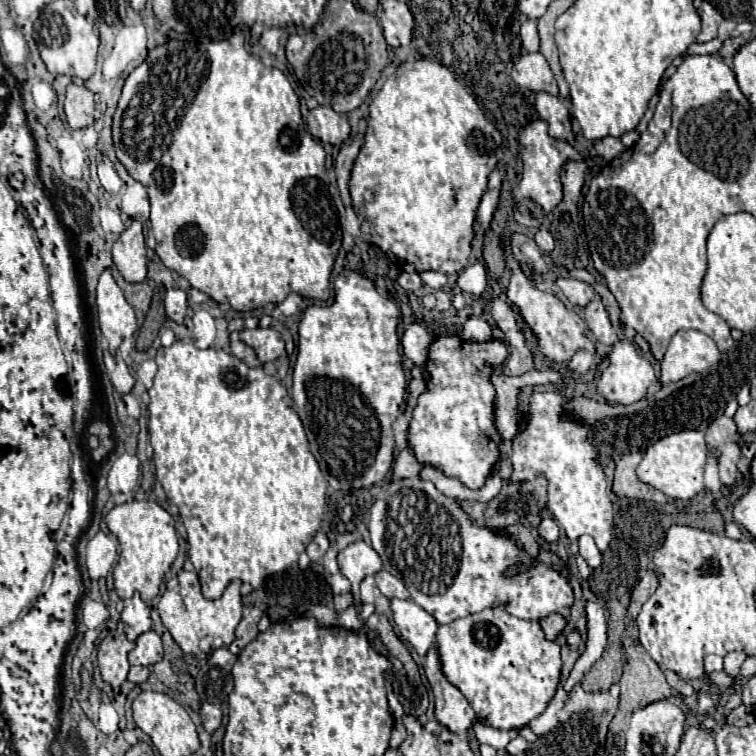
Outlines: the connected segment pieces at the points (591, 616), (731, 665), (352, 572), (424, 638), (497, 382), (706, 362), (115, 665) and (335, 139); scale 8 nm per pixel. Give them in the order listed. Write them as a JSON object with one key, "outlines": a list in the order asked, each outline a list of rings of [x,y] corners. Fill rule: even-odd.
{"outlines":[[[[587,604],[587,640],[585,640],[585,650],[579,656],[579,660],[575,662],[569,680],[565,682],[567,692],[573,688],[573,684],[577,684],[583,674],[595,664],[597,658],[601,658],[603,648],[607,644],[607,622],[605,622],[605,614],[603,608],[599,604]]],[[[729,652],[729,654],[725,656],[725,668],[723,668],[723,670],[725,670],[731,678],[739,676],[739,668],[741,668],[741,664],[745,662],[745,658],[747,658],[745,652]]],[[[357,540],[349,544],[345,550],[337,554],[337,564],[343,572],[343,576],[351,582],[351,594],[353,594],[353,606],[361,610],[359,600],[359,584],[367,574],[377,574],[381,570],[381,558],[379,554],[365,544],[363,540]]],[[[393,598],[391,608],[401,640],[409,642],[419,656],[425,656],[435,642],[437,634],[435,618],[421,606],[417,606],[413,600]]],[[[493,374],[491,384],[495,388],[495,427],[503,440],[511,440],[519,430],[519,416],[515,414],[519,388],[525,386],[521,378]]],[[[679,330],[661,362],[661,384],[677,382],[693,372],[707,372],[717,366],[721,352],[717,344],[699,330]]],[[[121,628],[109,632],[97,648],[97,662],[99,662],[99,670],[105,682],[109,682],[113,688],[119,688],[125,680],[127,680],[127,672],[129,672],[129,662],[127,662],[127,654],[129,650],[133,650],[135,642],[127,640],[125,632]]],[[[319,106],[311,110],[307,116],[307,126],[313,138],[319,138],[321,142],[329,142],[333,146],[343,144],[351,134],[347,118],[343,114],[337,114],[329,106]]]]}

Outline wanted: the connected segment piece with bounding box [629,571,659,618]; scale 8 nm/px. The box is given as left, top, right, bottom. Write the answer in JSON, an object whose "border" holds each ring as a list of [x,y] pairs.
{"border":[[[648,571],[641,576],[635,590],[631,592],[631,604],[629,604],[629,616],[635,618],[643,606],[643,602],[655,592],[659,584],[659,580],[655,572]]]}

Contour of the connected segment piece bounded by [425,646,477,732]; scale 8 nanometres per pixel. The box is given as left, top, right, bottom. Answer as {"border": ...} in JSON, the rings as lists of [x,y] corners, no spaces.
{"border":[[[433,646],[425,658],[425,676],[435,694],[435,718],[439,720],[439,724],[447,726],[453,732],[469,730],[477,716],[461,690],[445,678],[437,646]]]}

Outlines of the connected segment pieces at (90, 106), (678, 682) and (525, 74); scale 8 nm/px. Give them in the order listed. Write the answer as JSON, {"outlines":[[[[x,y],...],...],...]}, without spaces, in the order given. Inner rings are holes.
{"outlines":[[[[67,86],[67,96],[65,96],[65,116],[67,124],[71,128],[87,128],[95,122],[95,94],[87,90],[85,86]]],[[[665,670],[665,677],[669,685],[682,696],[693,695],[693,688],[687,682],[679,678],[672,670]]],[[[535,52],[535,54],[523,54],[515,62],[511,78],[519,86],[529,88],[531,92],[545,90],[545,92],[549,92],[553,96],[557,94],[557,82],[553,78],[553,72],[549,70],[547,60],[539,52]]]]}

